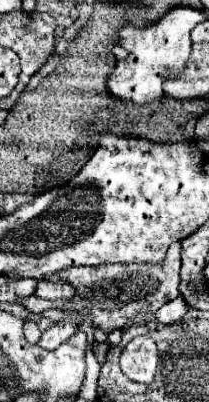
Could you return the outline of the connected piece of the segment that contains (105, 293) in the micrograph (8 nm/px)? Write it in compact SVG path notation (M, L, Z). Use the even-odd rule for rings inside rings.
M181 242L170 245L166 259L158 265L98 265L98 267L68 267L54 275L54 279L70 281L78 289L74 303L66 311L76 311L80 317L90 317L104 333L124 327L136 313L156 313L162 305L172 301L179 293L181 268Z

